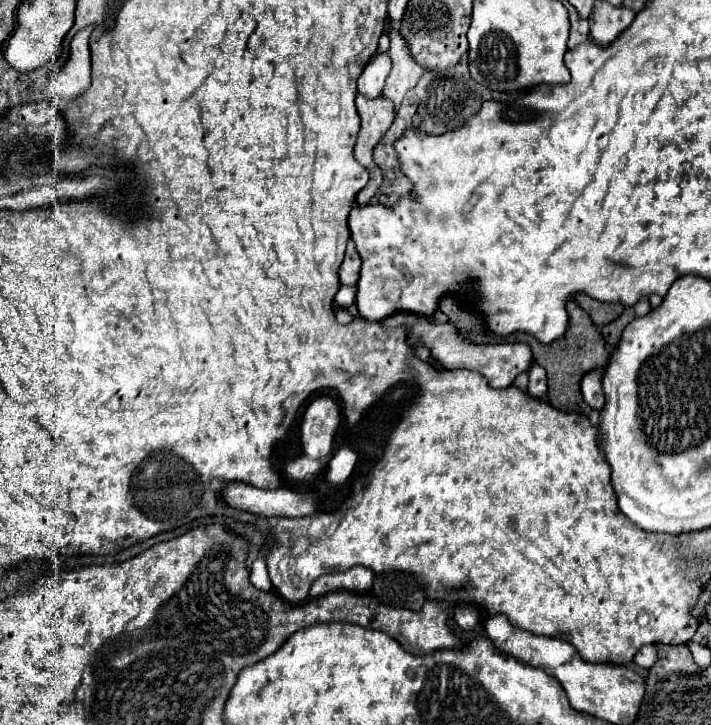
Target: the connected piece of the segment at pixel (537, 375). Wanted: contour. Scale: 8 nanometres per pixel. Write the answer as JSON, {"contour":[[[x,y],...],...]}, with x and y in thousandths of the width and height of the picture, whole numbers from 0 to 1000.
{"contour":[[[754,501],[743,509],[743,542],[748,548],[762,548],[768,542],[768,512]]]}

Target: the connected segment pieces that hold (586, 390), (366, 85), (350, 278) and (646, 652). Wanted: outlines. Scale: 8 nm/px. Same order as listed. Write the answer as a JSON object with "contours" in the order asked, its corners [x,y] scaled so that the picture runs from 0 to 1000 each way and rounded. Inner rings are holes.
{"contours":[[[[835,509],[833,514],[824,514],[819,528],[816,528],[816,537],[819,537],[819,548],[821,553],[833,561],[833,564],[847,564],[850,559],[850,542],[847,542],[847,528],[844,528],[844,517],[841,512]]],[[[537,73],[504,106],[504,128],[518,137],[534,134],[546,101],[549,101],[549,79],[546,73]]],[[[492,332],[489,343],[487,343],[487,357],[478,366],[478,393],[498,396],[504,390],[501,379],[506,379],[506,354],[504,354],[498,335]]],[[[906,890],[895,901],[895,909],[892,909],[892,914],[897,920],[906,920],[906,923],[914,923],[920,917],[920,912],[923,912],[923,895],[920,895],[920,890]]]]}

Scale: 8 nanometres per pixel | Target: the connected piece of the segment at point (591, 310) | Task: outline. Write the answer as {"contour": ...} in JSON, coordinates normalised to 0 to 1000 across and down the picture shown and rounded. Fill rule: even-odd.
{"contour":[[[810,404],[807,407],[807,415],[821,426],[827,429],[827,434],[833,437],[833,446],[838,451],[850,451],[855,448],[858,443],[864,443],[872,432],[875,432],[875,421],[872,418],[847,418],[841,412],[833,412],[827,410],[824,404]]]}

